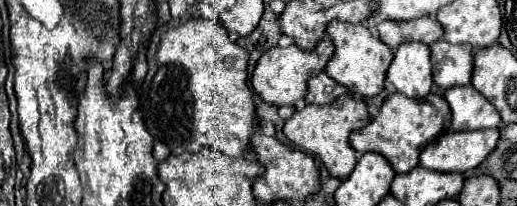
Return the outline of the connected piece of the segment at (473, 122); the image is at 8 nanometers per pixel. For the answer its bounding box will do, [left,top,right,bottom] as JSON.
[445,85,501,131]

